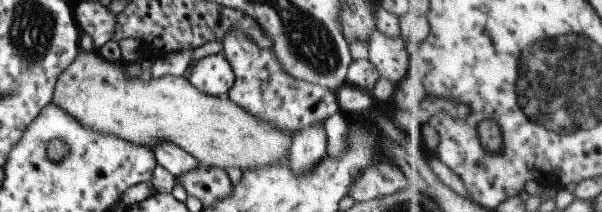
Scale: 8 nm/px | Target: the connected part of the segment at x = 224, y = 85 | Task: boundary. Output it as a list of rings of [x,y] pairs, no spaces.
[[[220,52],[197,60],[189,70],[188,80],[197,91],[219,98],[227,95],[234,82],[234,73]]]

